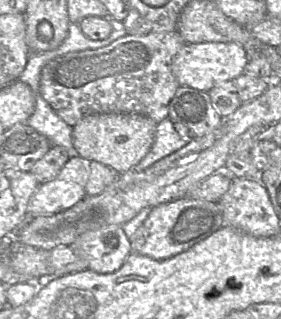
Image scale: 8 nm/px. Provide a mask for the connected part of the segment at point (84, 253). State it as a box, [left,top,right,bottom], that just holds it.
[69,225,132,274]

